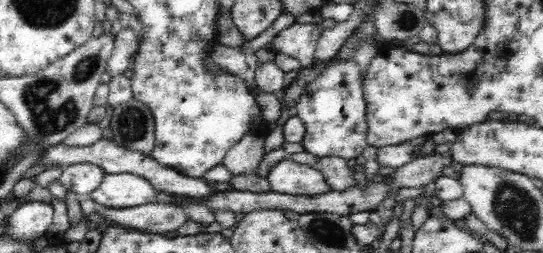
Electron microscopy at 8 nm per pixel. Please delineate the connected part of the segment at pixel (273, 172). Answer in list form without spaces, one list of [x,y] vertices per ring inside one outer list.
[[[285,157],[272,166],[266,178],[270,191],[274,193],[314,196],[330,191],[318,166],[312,168],[294,162],[290,157]]]

